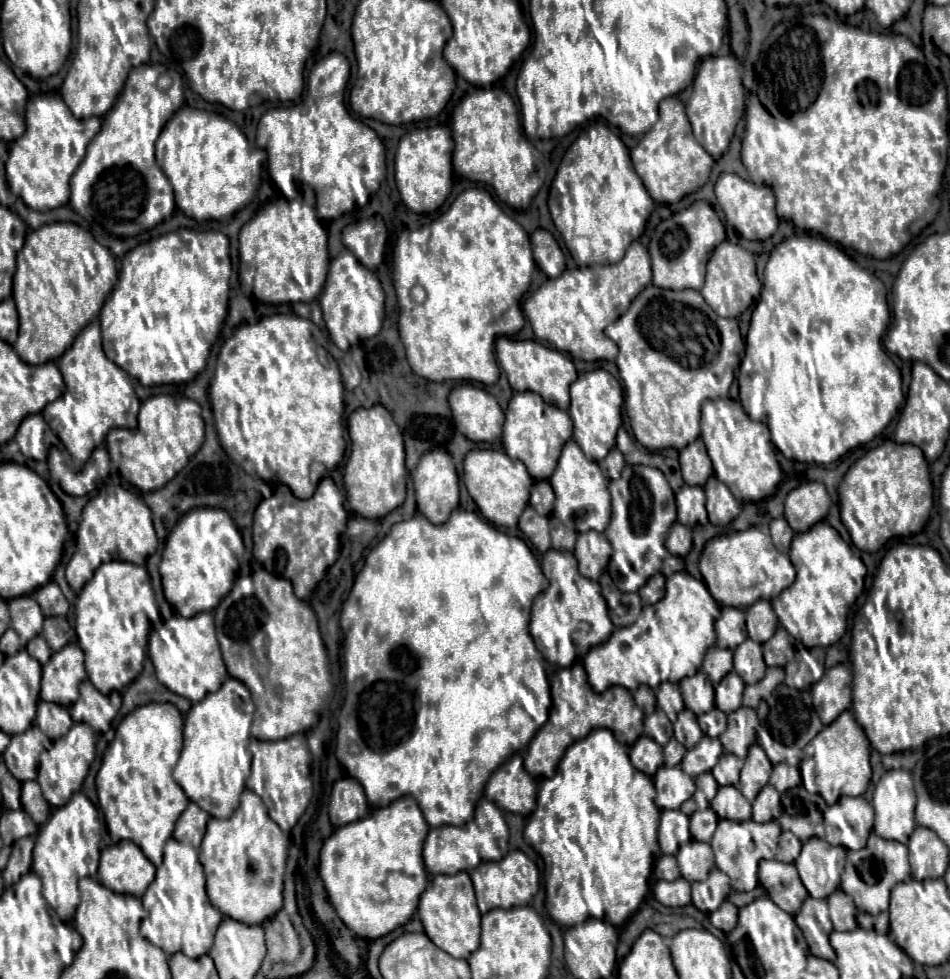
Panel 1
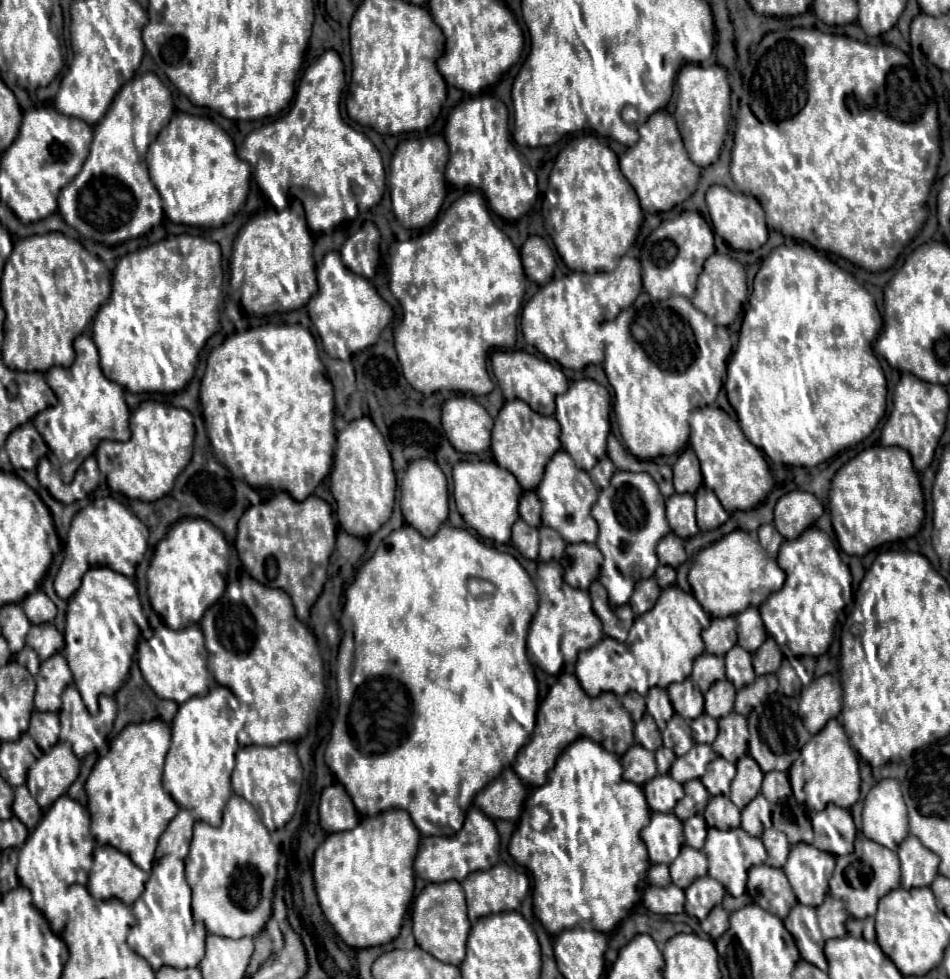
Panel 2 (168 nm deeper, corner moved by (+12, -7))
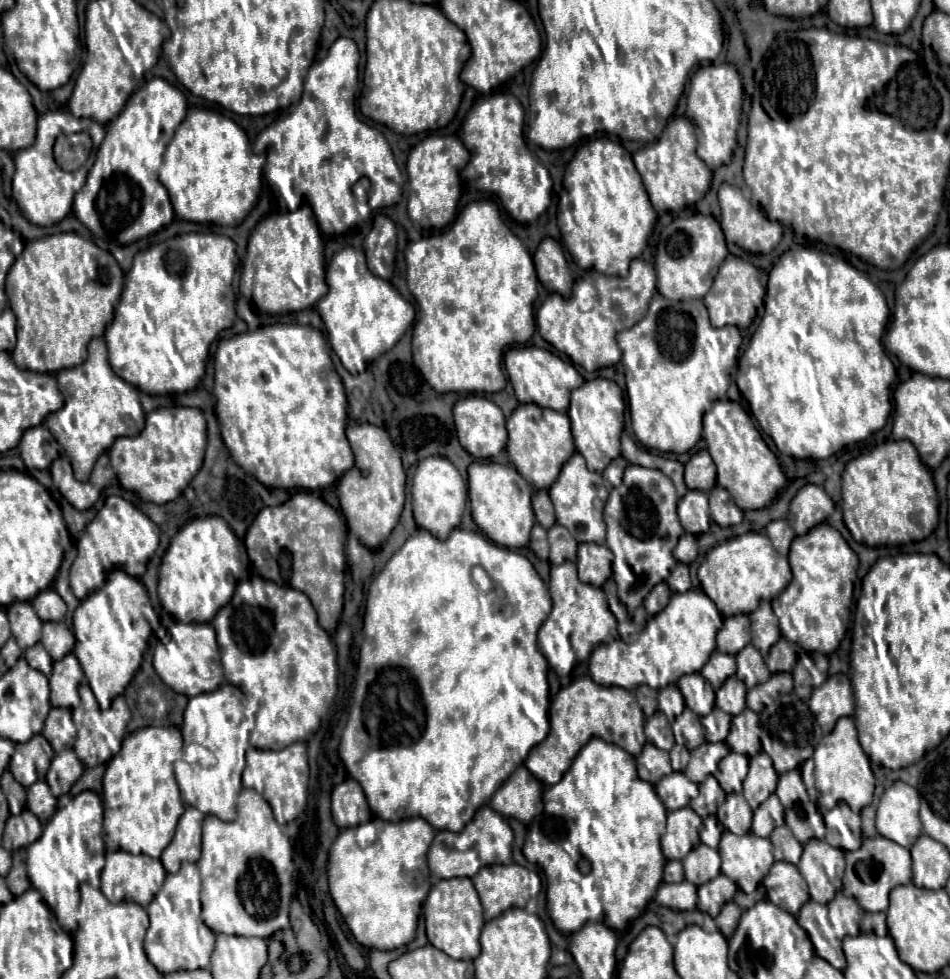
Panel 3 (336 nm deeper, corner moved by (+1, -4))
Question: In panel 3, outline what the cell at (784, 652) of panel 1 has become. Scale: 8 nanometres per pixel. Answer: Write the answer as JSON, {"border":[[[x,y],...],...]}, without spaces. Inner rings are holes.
{"border":[[[781,638],[769,652],[767,656],[767,668],[775,674],[775,672],[791,672],[793,666],[795,666],[795,660],[797,660],[797,654],[795,650],[791,648],[791,644]]]}

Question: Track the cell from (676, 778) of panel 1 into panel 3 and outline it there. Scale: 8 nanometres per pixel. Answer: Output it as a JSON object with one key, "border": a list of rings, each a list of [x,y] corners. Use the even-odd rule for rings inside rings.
{"border":[[[673,772],[673,774],[665,776],[655,786],[655,790],[669,812],[685,808],[689,804],[689,800],[693,800],[699,794],[697,784],[693,784],[683,772]]]}

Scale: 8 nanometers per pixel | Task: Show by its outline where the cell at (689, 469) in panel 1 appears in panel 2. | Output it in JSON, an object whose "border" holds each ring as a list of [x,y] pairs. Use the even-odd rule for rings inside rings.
{"border":[[[686,449],[678,461],[672,467],[674,471],[674,489],[676,493],[696,493],[696,489],[702,485],[702,473],[698,457],[692,449]]]}

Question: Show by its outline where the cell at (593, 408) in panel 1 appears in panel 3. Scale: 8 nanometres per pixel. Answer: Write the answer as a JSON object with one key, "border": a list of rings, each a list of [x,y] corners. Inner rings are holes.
{"border":[[[595,378],[585,382],[581,388],[571,392],[571,406],[567,410],[571,418],[571,430],[575,438],[575,448],[587,460],[587,468],[593,472],[603,472],[611,460],[621,456],[621,432],[625,422],[625,400],[623,390],[607,378]]]}

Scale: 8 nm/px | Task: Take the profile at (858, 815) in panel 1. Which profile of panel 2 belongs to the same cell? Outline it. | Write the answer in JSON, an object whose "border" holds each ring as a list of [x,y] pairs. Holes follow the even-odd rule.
{"border":[[[828,803],[824,811],[812,817],[814,827],[814,845],[832,855],[850,855],[854,851],[856,825],[848,809],[842,809],[834,803]]]}

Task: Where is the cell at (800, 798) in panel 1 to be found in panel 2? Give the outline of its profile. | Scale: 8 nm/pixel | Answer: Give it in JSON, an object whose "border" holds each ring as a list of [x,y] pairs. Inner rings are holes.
{"border":[[[788,797],[772,807],[772,825],[774,829],[782,831],[792,845],[801,841],[813,845],[816,836],[811,818],[814,815],[804,813],[802,805],[794,797]]]}

